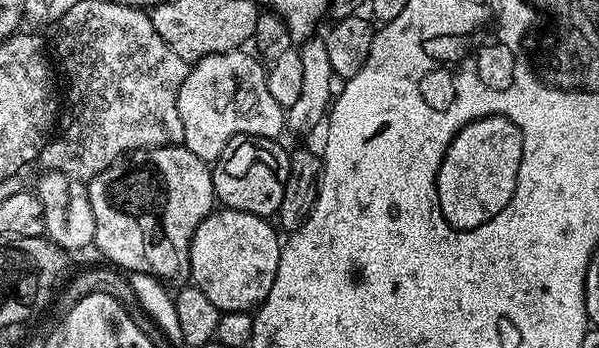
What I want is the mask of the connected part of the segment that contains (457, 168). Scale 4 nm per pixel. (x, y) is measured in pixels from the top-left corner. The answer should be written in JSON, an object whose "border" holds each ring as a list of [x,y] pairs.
{"border":[[[486,116],[468,123],[454,136],[437,172],[437,200],[442,217],[458,231],[490,221],[515,193],[523,158],[521,130],[503,116]]]}

